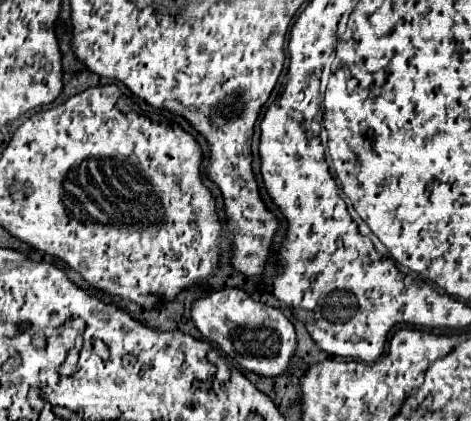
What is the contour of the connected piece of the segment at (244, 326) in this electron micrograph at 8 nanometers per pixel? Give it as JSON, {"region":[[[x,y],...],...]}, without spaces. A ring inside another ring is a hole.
{"region":[[[224,288],[198,298],[192,302],[190,318],[206,340],[218,344],[226,356],[236,360],[238,366],[258,376],[274,378],[282,374],[294,356],[296,332],[290,320],[278,308],[252,300],[244,290]]]}

